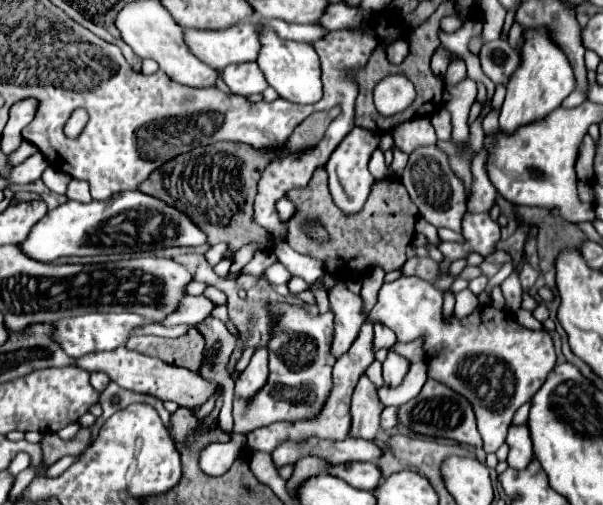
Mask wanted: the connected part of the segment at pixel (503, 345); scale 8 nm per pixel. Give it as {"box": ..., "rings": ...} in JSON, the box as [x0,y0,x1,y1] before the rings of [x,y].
{"box":[368,276,556,452],"rings":[[[400,276],[394,282],[386,282],[380,288],[378,302],[374,310],[368,314],[368,318],[372,324],[382,322],[382,326],[394,330],[398,342],[412,342],[422,338],[428,376],[442,382],[444,386],[450,386],[464,398],[468,398],[468,402],[474,408],[478,432],[484,440],[486,452],[496,452],[504,444],[506,430],[510,428],[512,416],[522,404],[526,404],[534,396],[534,392],[544,384],[548,372],[556,364],[552,336],[546,330],[530,330],[518,324],[516,320],[512,320],[506,310],[500,310],[494,306],[478,306],[466,318],[458,318],[454,314],[446,318],[442,312],[442,292],[414,276]]]}

